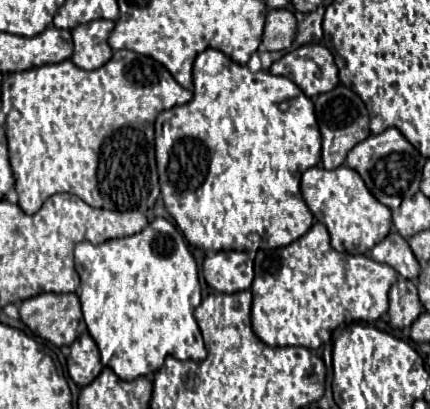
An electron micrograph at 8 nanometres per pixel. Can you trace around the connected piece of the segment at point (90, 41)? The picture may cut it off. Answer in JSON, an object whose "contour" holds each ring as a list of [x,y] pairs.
{"contour":[[[105,19],[75,27],[71,31],[73,43],[75,43],[75,53],[73,53],[71,61],[77,67],[87,69],[87,71],[103,67],[113,57],[113,51],[107,43],[107,37],[113,31],[113,27],[115,27],[115,23],[105,21]]]}

